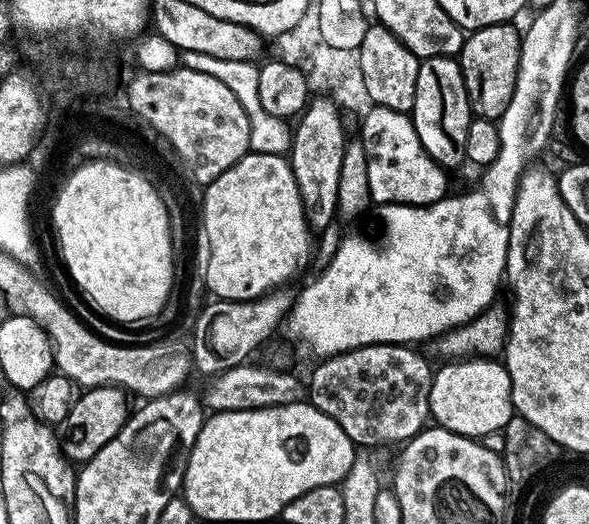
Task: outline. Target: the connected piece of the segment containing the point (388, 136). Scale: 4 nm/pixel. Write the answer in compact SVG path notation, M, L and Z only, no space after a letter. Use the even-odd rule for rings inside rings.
M374 105L367 115L361 116L360 123L364 153L368 153L368 189L375 204L407 203L417 209L446 198L447 172L420 145L413 118L407 112Z

